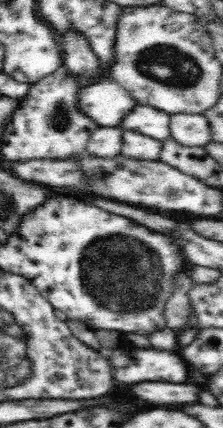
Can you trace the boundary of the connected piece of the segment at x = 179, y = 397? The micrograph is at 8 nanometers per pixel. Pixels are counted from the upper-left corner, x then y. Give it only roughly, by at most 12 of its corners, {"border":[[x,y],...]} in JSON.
{"border":[[142,382],[132,394],[150,404],[196,402],[194,384]]}

